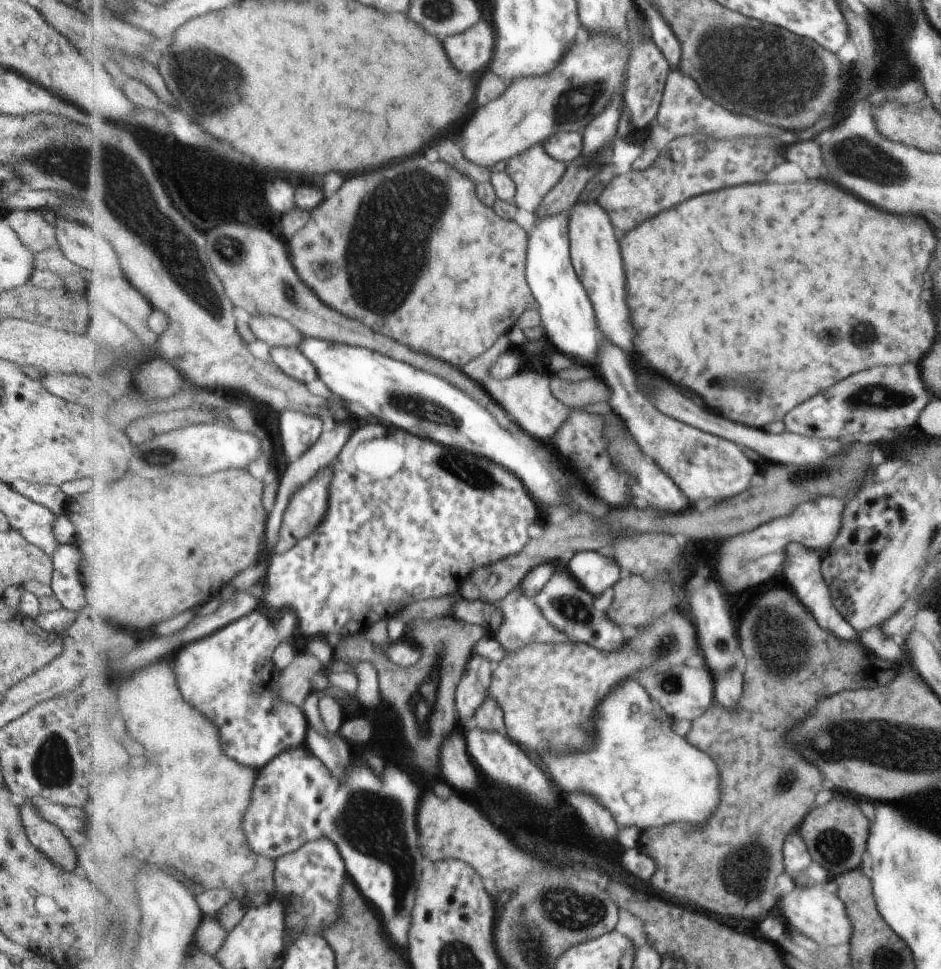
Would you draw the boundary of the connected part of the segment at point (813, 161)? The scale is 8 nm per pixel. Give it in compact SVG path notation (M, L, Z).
M803 139L799 144L786 142L783 150L787 150L787 152L783 152L785 160L797 164L809 180L819 178L819 170L823 166L820 146L811 144L811 139Z

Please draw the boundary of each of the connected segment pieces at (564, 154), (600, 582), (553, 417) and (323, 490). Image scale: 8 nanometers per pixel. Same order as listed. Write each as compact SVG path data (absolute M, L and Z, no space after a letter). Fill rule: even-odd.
M583 132L553 133L541 144L555 160L564 162L566 165L576 161L584 154Z
M579 552L567 563L571 574L579 580L579 584L595 596L601 596L607 588L615 586L621 576L621 568L599 552Z
M525 366L517 376L511 376L501 382L491 382L487 386L487 392L491 394L490 397L499 409L507 413L510 420L517 424L525 434L532 438L535 436L539 442L551 444L549 438L559 430L559 426L565 422L571 410L553 396L549 382L551 382L549 376L537 372L531 366Z
M331 464L290 497L282 520L282 530L275 546L275 555L291 550L291 547L316 529L327 508L327 487L333 471L334 467Z

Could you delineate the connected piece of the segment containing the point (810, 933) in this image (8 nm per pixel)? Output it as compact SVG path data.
M812 884L810 887L793 887L789 894L785 894L776 907L779 914L785 918L787 924L799 932L802 932L813 940L817 945L827 942L831 934L835 936L834 944L846 944L850 942L851 924L843 912L843 904L837 900L837 896L819 896L819 885Z

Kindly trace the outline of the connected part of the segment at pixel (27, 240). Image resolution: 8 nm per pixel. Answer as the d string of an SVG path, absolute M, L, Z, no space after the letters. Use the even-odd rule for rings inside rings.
M11 209L3 219L16 234L18 241L32 254L58 246L54 228L43 219L38 210Z

